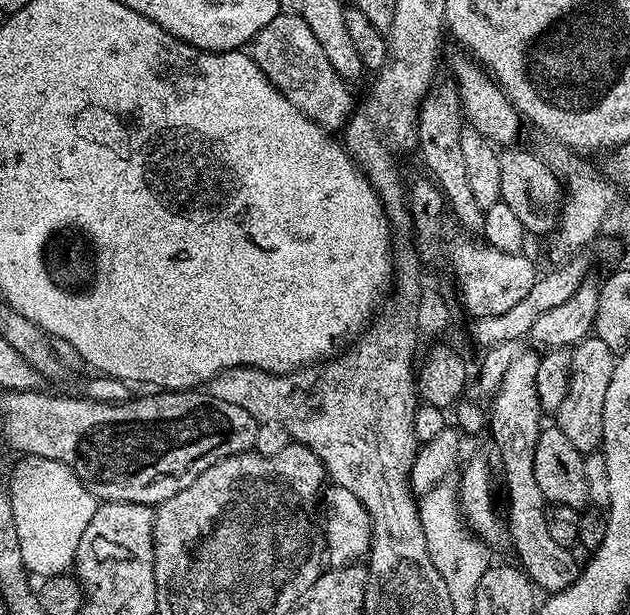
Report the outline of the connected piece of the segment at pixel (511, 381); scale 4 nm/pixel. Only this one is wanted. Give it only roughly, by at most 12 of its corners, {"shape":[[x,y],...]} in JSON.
{"shape":[[537,352],[512,359],[488,409],[506,472],[510,541],[539,590],[580,569],[544,527],[534,449]]}

